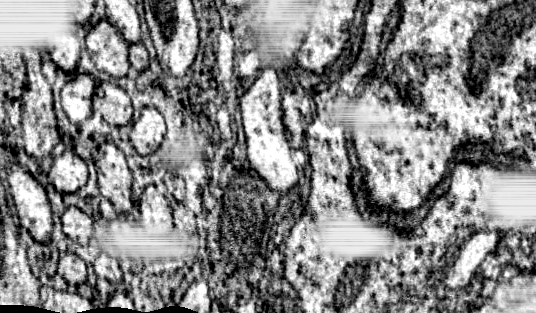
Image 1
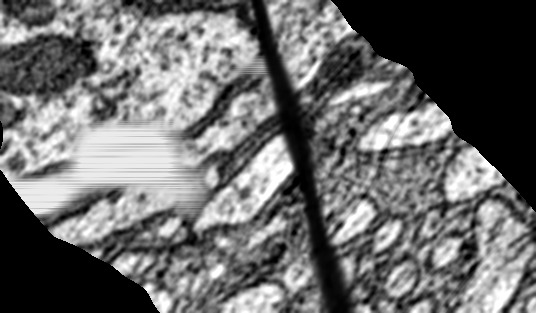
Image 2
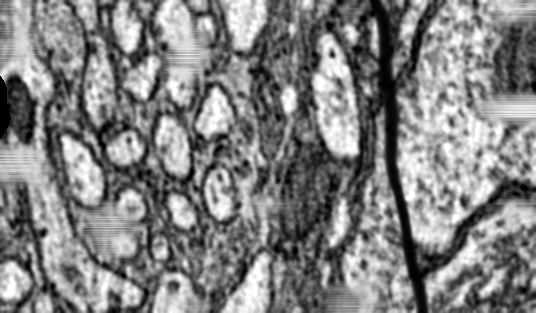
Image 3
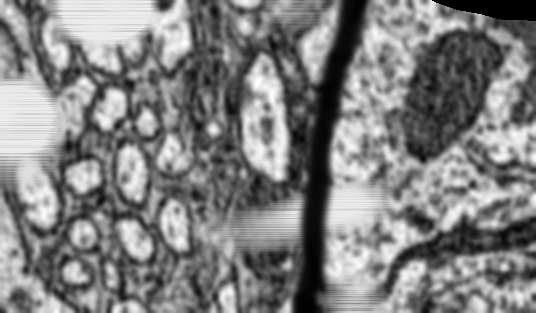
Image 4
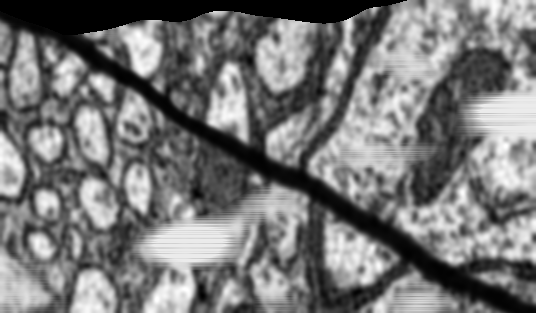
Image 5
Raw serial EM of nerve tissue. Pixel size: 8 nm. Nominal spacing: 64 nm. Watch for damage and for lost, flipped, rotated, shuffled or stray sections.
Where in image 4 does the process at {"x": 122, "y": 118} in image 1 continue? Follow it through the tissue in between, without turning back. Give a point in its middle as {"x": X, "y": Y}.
{"x": 113, "y": 101}

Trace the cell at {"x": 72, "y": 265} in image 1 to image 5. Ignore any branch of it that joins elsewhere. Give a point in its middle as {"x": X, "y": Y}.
{"x": 43, "y": 248}

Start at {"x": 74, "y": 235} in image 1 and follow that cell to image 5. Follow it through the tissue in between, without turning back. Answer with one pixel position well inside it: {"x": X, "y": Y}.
{"x": 49, "y": 206}

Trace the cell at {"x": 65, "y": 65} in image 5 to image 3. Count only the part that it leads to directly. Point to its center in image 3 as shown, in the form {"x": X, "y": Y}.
{"x": 140, "y": 81}

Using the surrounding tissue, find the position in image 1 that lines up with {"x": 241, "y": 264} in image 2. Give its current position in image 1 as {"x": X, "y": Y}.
{"x": 214, "y": 61}

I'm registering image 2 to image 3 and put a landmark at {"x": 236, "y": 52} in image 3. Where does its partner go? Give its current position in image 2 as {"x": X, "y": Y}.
{"x": 281, "y": 298}

